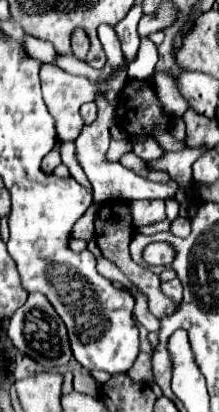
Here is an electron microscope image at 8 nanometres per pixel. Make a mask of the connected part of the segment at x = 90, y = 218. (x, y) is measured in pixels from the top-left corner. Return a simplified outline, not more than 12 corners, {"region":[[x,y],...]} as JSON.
{"region":[[97,203],[75,223],[71,239],[91,241]]}

